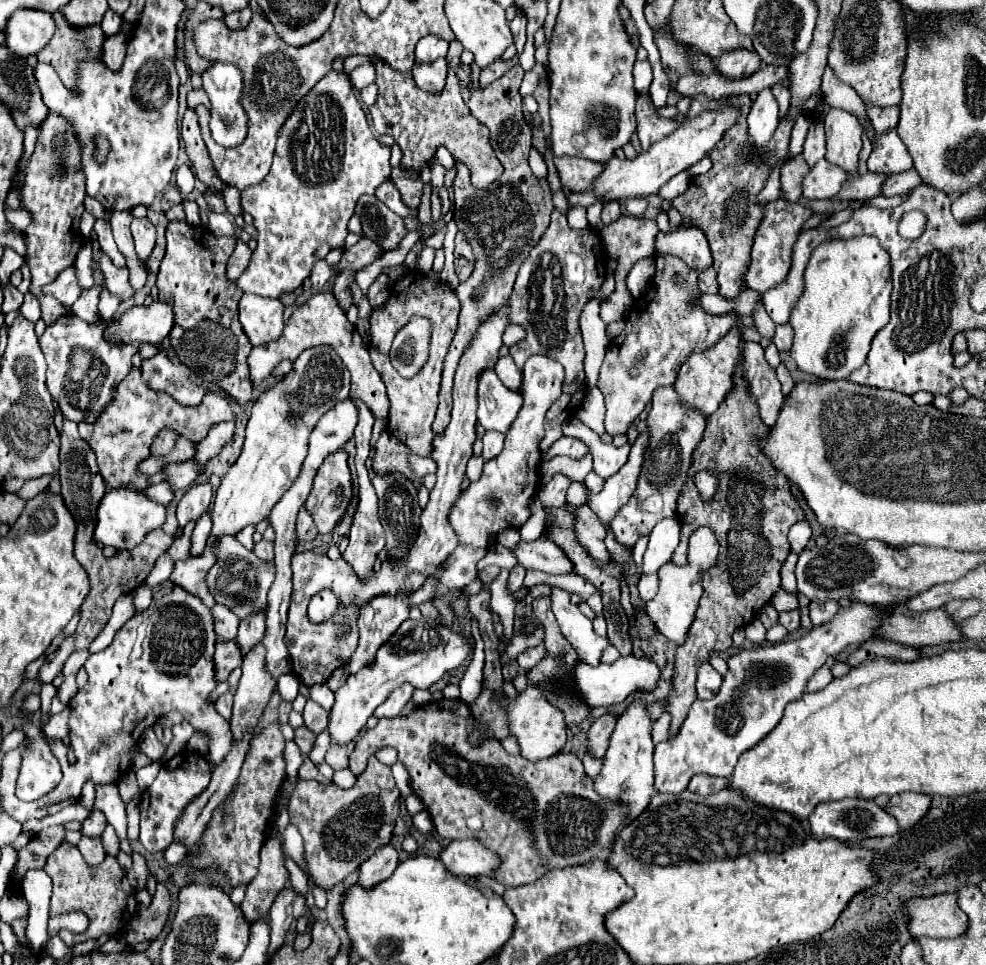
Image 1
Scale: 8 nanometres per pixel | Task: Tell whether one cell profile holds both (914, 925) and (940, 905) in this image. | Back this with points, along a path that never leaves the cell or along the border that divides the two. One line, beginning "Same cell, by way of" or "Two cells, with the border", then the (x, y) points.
Same cell, by way of (932, 921)

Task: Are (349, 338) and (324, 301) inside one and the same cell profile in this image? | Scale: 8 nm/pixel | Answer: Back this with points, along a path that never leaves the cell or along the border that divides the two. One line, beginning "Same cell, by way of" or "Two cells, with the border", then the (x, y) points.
Same cell, by way of (330, 321)

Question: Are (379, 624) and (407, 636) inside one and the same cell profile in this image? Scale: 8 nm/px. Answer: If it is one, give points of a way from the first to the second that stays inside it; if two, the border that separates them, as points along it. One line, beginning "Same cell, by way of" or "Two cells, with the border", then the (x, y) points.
Two cells, with the border (350, 675), (357, 674), (363, 668), (372, 667), (379, 648), (389, 641), (389, 638), (398, 631), (403, 622), (409, 619)

